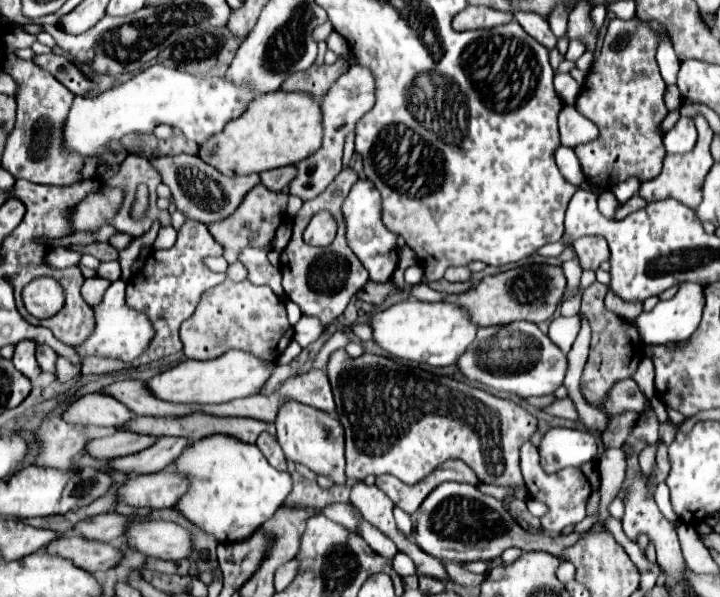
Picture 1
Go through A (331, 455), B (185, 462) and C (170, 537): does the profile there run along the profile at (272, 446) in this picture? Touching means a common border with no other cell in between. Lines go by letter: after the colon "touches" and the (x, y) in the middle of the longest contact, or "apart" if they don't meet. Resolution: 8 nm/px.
A: touches (281, 448)
B: touches (267, 459)
C: apart

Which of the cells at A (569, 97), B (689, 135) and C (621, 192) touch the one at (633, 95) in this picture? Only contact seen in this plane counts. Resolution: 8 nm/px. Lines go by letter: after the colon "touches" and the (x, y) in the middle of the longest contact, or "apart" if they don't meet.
A: touches (578, 95)
B: touches (663, 145)
C: touches (625, 180)

